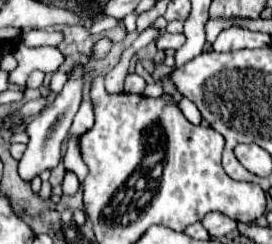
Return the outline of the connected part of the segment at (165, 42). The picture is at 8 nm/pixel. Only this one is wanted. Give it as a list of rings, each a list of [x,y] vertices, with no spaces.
[[[163,32],[163,34],[155,40],[155,46],[157,46],[159,50],[167,50],[167,48],[177,50],[177,48],[181,48],[181,42],[185,42],[185,36],[183,36],[183,34],[169,34],[169,32]]]

